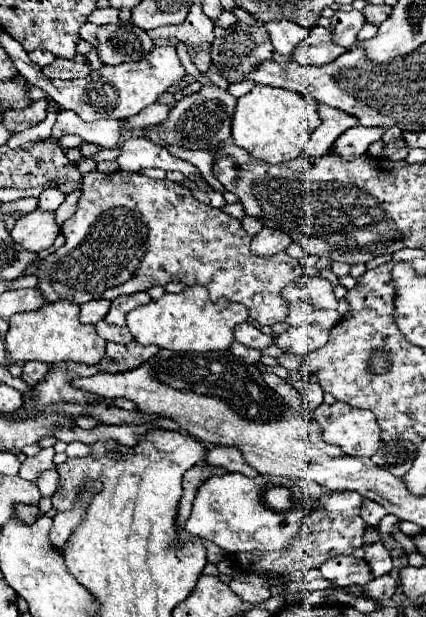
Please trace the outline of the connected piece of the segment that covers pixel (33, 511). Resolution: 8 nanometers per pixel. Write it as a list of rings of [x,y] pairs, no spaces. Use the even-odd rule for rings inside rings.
[[[18,505],[18,517],[22,517],[22,521],[26,521],[26,525],[32,525],[40,515],[38,505]]]

